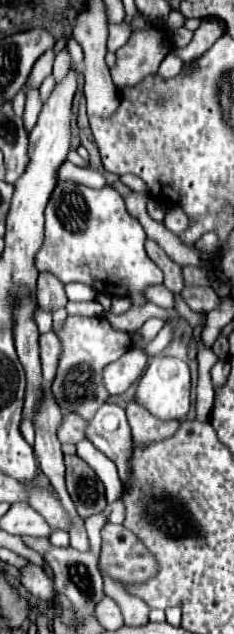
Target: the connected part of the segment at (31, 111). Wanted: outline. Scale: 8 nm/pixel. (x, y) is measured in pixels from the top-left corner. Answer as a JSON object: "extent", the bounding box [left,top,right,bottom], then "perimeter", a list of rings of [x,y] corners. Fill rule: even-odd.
{"extent":[23,88,41,130],"perimeter":[[[27,88],[27,104],[25,104],[25,114],[23,114],[23,122],[25,122],[25,128],[31,130],[37,122],[37,116],[39,116],[39,110],[41,110],[41,96],[39,96],[39,90],[37,88]]]}

